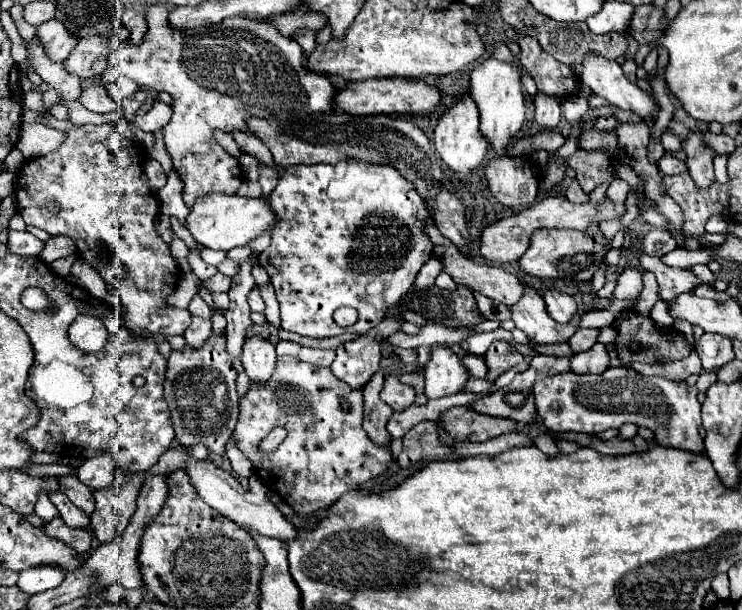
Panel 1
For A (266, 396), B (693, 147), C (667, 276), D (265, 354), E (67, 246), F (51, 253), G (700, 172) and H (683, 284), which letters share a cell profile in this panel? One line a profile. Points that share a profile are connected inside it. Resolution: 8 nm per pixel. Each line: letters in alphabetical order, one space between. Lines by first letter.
A
B G
C H
D
E F

